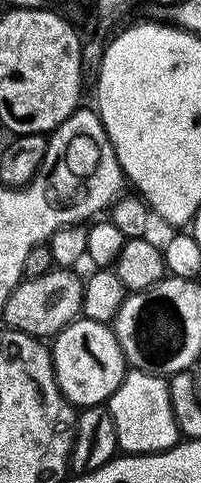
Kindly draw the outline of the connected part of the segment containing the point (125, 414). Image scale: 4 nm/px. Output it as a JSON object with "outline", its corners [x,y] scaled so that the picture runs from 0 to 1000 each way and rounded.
{"outline":[[[647,764],[537,828],[532,847],[572,878],[582,928],[607,942],[806,940],[891,913],[871,857],[851,845],[836,789],[796,774]]]}

